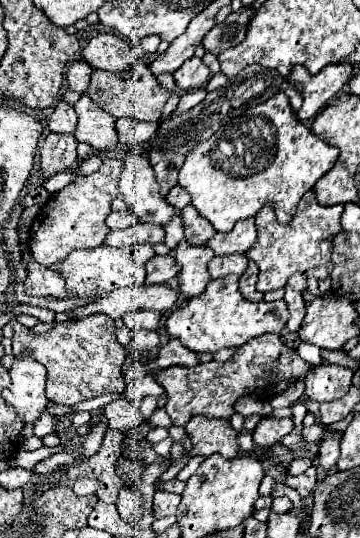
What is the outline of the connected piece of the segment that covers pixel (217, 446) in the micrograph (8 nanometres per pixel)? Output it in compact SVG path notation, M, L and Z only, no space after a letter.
M196 415L186 425L186 433L192 441L192 449L188 451L190 457L202 455L208 457L212 453L220 453L226 459L238 455L236 431L228 423L228 419L210 419L206 415Z

